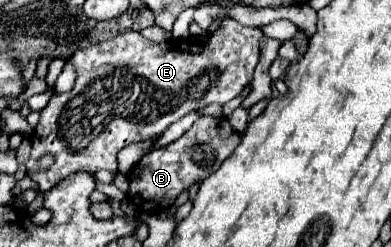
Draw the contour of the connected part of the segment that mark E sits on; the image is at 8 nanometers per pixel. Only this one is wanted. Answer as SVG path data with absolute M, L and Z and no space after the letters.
M225 17L205 43L187 39L153 43L129 31L111 41L75 51L69 63L77 71L77 81L69 93L53 93L47 107L39 111L39 123L31 133L33 151L27 171L45 153L51 153L55 163L31 179L45 193L81 169L89 173L99 169L117 173L117 153L123 147L151 139L171 123L211 103L223 105L237 97L251 83L262 37L265 35L261 29L243 27Z

